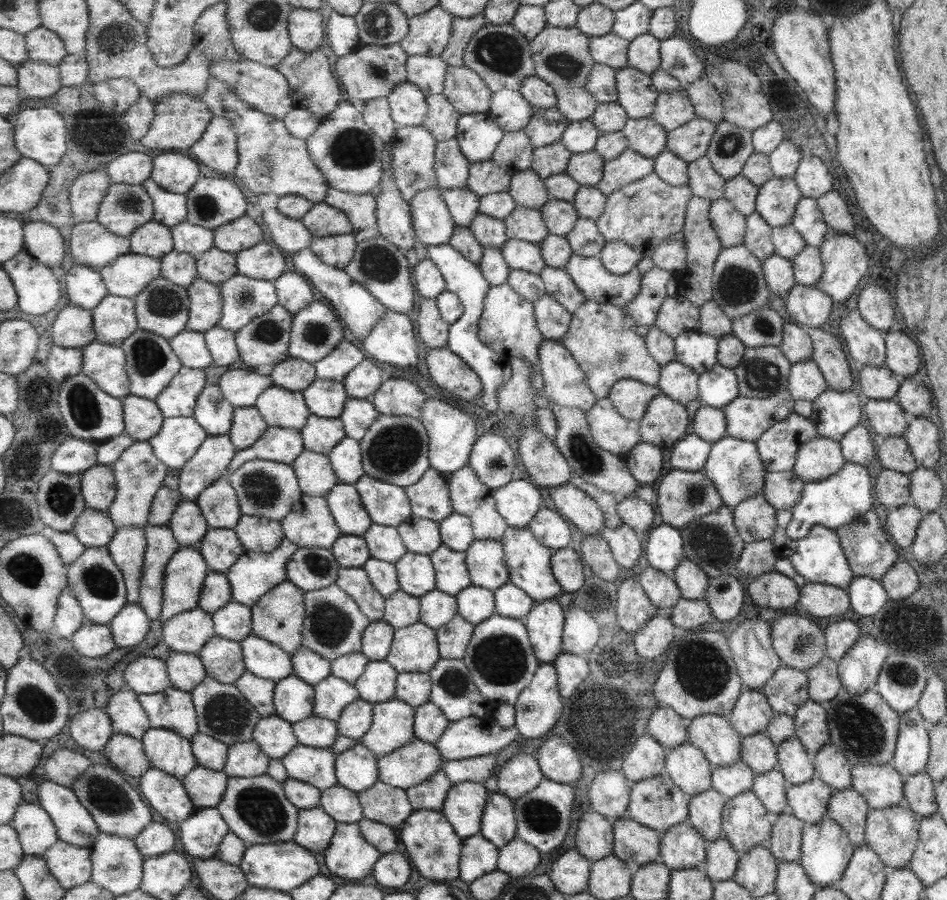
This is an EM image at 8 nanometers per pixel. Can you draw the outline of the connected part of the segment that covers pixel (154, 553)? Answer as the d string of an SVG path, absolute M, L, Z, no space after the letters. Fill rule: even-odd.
M147 524L148 537L144 578L140 588L140 604L152 620L161 622L164 609L164 580L172 556L182 547L168 525Z

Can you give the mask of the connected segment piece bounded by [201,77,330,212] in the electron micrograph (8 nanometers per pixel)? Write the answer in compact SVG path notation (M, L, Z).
M213 77L208 92L201 99L214 116L228 118L235 126L239 134L240 161L233 176L246 191L258 194L257 208L261 212L275 209L279 198L289 195L303 196L315 204L324 202L330 187L326 176L312 159L308 142L292 135L282 119L254 109L231 91L225 82Z

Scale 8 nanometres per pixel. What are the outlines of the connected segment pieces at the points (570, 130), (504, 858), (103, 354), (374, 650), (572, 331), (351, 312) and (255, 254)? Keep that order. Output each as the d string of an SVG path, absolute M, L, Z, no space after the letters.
M588 117L582 121L571 121L561 141L572 153L588 153L596 148L600 135L600 130Z
M515 837L507 846L500 849L498 869L521 878L531 874L541 864L541 851L536 846Z
M97 340L82 348L83 372L89 375L101 390L123 400L131 395L131 380L128 375L124 347L111 346Z
M375 621L364 632L361 652L373 661L385 661L395 640L396 628L387 621Z
M591 299L572 314L572 324L561 342L580 363L598 399L608 398L616 382L623 379L637 379L653 386L660 384L663 367L650 355L645 337L636 331L637 325L622 307Z
M310 248L296 251L291 256L292 268L307 277L313 286L330 301L333 308L337 311L341 320L344 321L350 332L357 341L365 342L365 339L373 332L377 323L385 316L386 307L376 295L369 292L368 287L363 286L356 279L349 276L348 271L337 266L329 266L322 258L319 258Z
M256 244L238 253L238 272L251 278L268 279L275 282L282 274L288 272L287 260L281 247L271 244Z

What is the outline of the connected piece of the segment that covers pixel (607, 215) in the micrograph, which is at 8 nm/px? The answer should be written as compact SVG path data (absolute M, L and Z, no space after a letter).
M653 172L608 195L606 209L596 219L597 225L608 242L629 243L635 250L649 255L667 238L682 232L693 195L689 185L673 186Z

